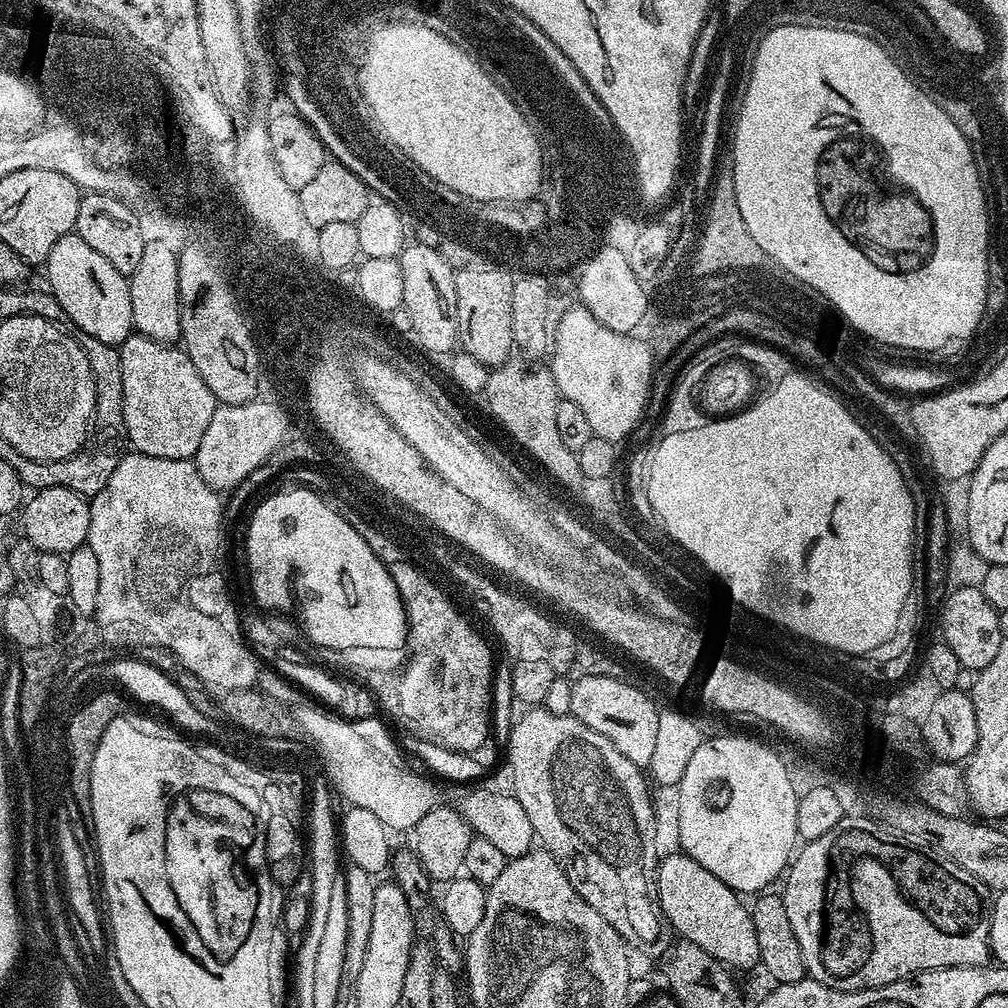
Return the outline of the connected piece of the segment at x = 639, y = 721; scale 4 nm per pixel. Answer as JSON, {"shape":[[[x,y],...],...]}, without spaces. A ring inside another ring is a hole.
{"shape":[[[582,676],[573,683],[570,694],[570,713],[575,716],[578,722],[590,726],[590,730],[598,730],[602,738],[610,738],[630,762],[634,762],[640,769],[648,768],[650,758],[654,758],[654,745],[658,735],[658,718],[661,709],[656,708],[656,704],[640,688],[635,688],[632,684],[627,684],[627,679],[610,678],[609,676]]]}

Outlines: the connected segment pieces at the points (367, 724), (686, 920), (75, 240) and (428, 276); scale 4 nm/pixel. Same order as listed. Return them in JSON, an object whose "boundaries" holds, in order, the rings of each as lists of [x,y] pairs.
{"boundaries":[[[[305,702],[299,705],[295,709],[294,718],[298,722],[301,732],[310,734],[311,738],[314,738],[317,743],[317,747],[325,748],[327,760],[330,762],[328,772],[334,781],[335,791],[340,791],[349,800],[347,803],[351,807],[370,810],[377,816],[378,822],[382,822],[384,827],[393,833],[407,833],[431,808],[437,807],[436,788],[431,784],[433,781],[427,775],[424,775],[425,777],[419,776],[407,764],[409,761],[402,755],[401,745],[397,741],[396,744],[392,741],[391,734],[384,729],[384,724],[380,721],[380,718],[347,720],[317,706],[315,703],[312,703],[313,705],[311,703]]],[[[675,850],[668,857],[659,861],[656,869],[658,898],[671,931],[677,937],[702,946],[729,969],[756,968],[760,963],[758,954],[758,934],[754,934],[754,922],[747,903],[743,904],[741,893],[735,892],[722,878],[710,874],[706,866],[698,866],[682,850]]],[[[69,234],[58,238],[54,244],[54,250],[50,250],[46,261],[48,268],[48,284],[52,287],[52,292],[56,295],[56,300],[60,303],[60,308],[73,320],[79,331],[90,334],[90,338],[98,338],[98,342],[115,344],[117,346],[124,343],[124,340],[133,335],[132,311],[130,310],[130,290],[128,289],[129,277],[118,274],[102,254],[97,254],[91,246],[86,246],[82,238],[75,234]]],[[[409,243],[398,259],[402,266],[403,308],[410,316],[411,335],[416,336],[417,342],[426,351],[433,352],[436,356],[442,355],[443,352],[451,353],[458,344],[458,294],[454,294],[456,273],[453,265],[448,265],[447,258],[428,244]]]]}

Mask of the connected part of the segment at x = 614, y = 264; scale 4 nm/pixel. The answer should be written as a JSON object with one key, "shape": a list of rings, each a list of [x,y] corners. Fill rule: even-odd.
{"shape":[[[604,246],[593,251],[592,255],[583,261],[580,270],[579,303],[588,308],[590,314],[594,314],[598,322],[602,322],[602,326],[615,332],[624,332],[626,328],[624,324],[639,329],[645,323],[647,294],[644,292],[644,284],[631,276],[630,263],[624,264],[624,260],[616,256],[616,252],[611,252]]]}

